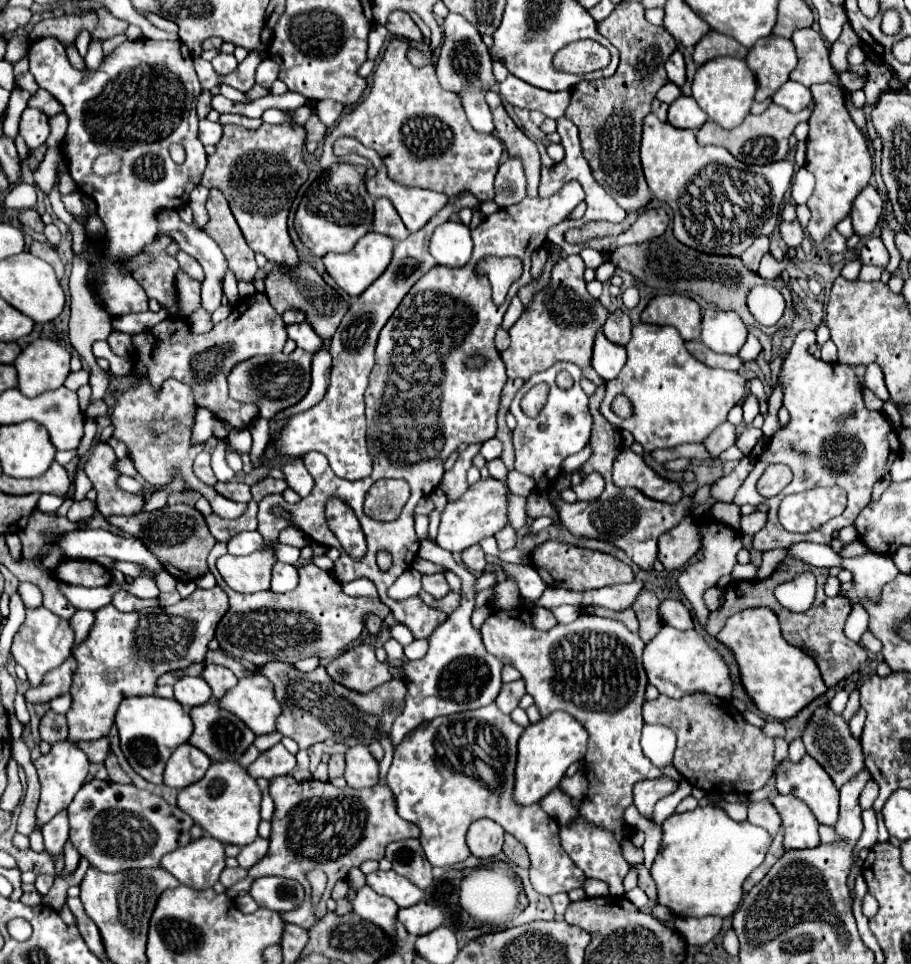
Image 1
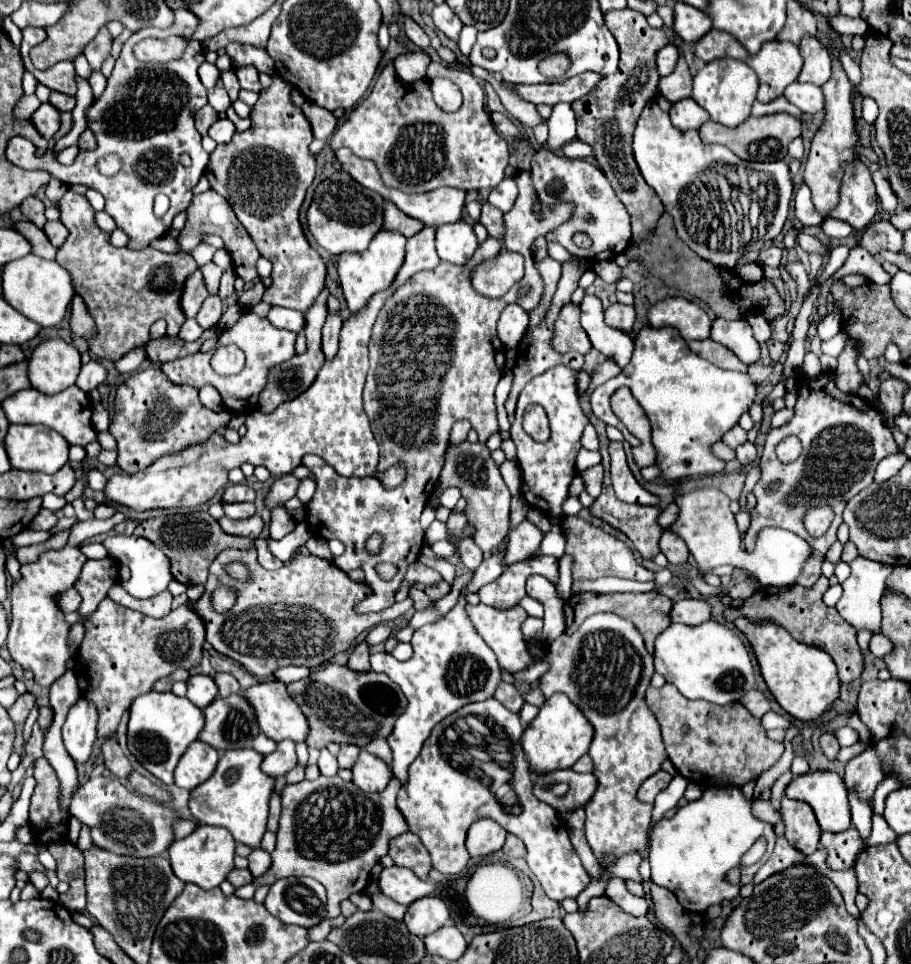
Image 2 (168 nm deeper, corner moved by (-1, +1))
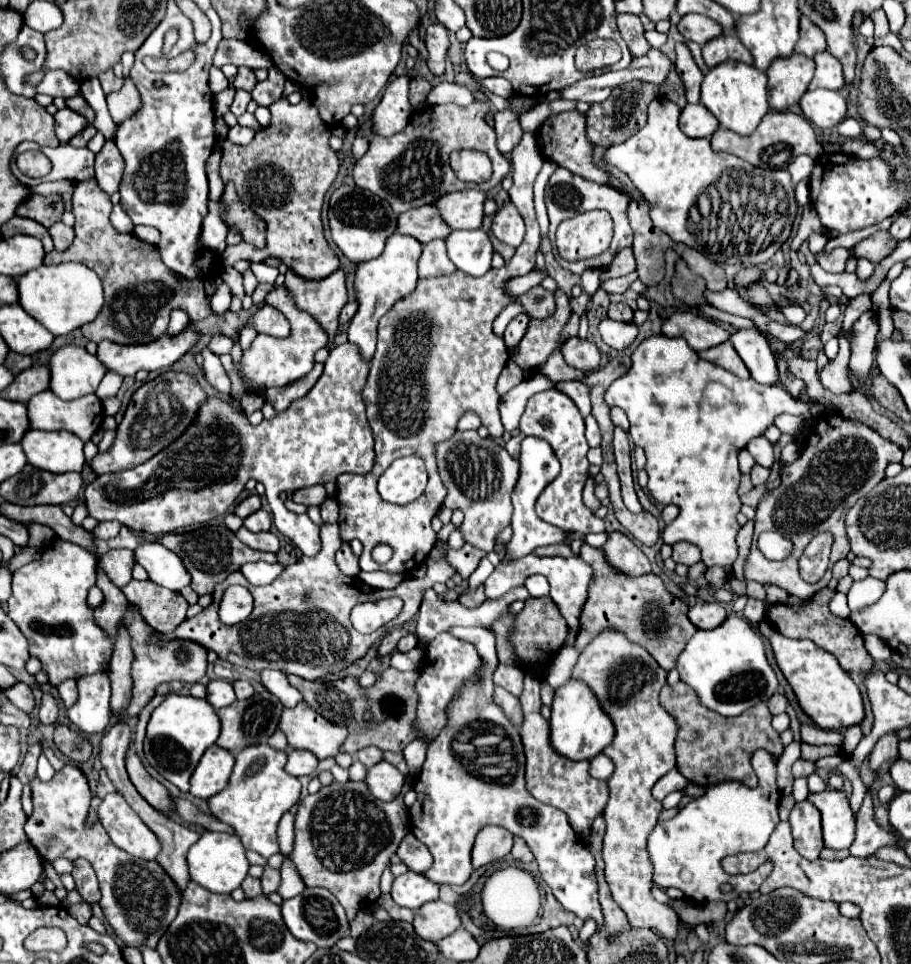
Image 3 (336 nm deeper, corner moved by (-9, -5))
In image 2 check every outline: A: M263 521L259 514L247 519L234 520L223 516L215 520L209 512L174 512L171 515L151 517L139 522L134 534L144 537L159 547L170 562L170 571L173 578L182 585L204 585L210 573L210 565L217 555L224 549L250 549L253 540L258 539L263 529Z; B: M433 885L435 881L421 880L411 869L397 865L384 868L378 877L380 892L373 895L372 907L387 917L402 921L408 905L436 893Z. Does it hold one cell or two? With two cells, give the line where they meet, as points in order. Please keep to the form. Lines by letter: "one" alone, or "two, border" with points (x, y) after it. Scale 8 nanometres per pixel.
A: two, border (218, 520), (218, 525), (228, 534), (243, 535), (252, 540)
B: two, border (379, 892), (393, 900), (407, 906)

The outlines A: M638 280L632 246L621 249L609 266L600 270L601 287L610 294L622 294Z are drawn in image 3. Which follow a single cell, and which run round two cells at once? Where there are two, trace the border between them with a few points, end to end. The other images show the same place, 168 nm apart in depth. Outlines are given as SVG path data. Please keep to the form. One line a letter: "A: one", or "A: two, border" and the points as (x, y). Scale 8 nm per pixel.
A: two, border (635, 271), (608, 278), (602, 284)

